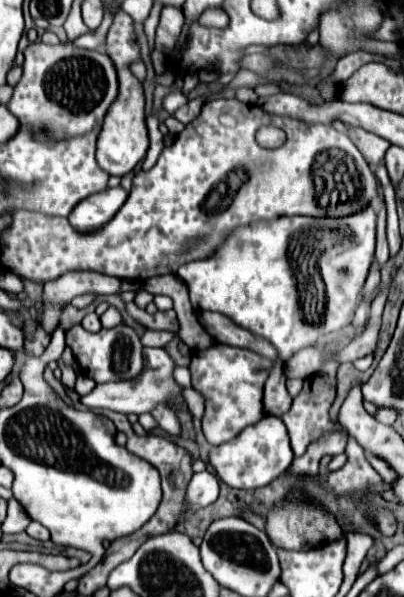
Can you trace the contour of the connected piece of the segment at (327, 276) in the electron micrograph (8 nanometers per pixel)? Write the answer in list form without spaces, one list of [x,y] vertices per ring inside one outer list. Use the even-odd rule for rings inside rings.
[[[372,205],[348,217],[280,217],[274,221],[256,221],[246,227],[236,227],[214,255],[184,263],[176,275],[190,291],[192,307],[216,311],[230,317],[234,323],[268,339],[286,361],[296,351],[308,345],[322,343],[328,335],[344,327],[358,293],[366,281],[376,245],[376,213]]]

